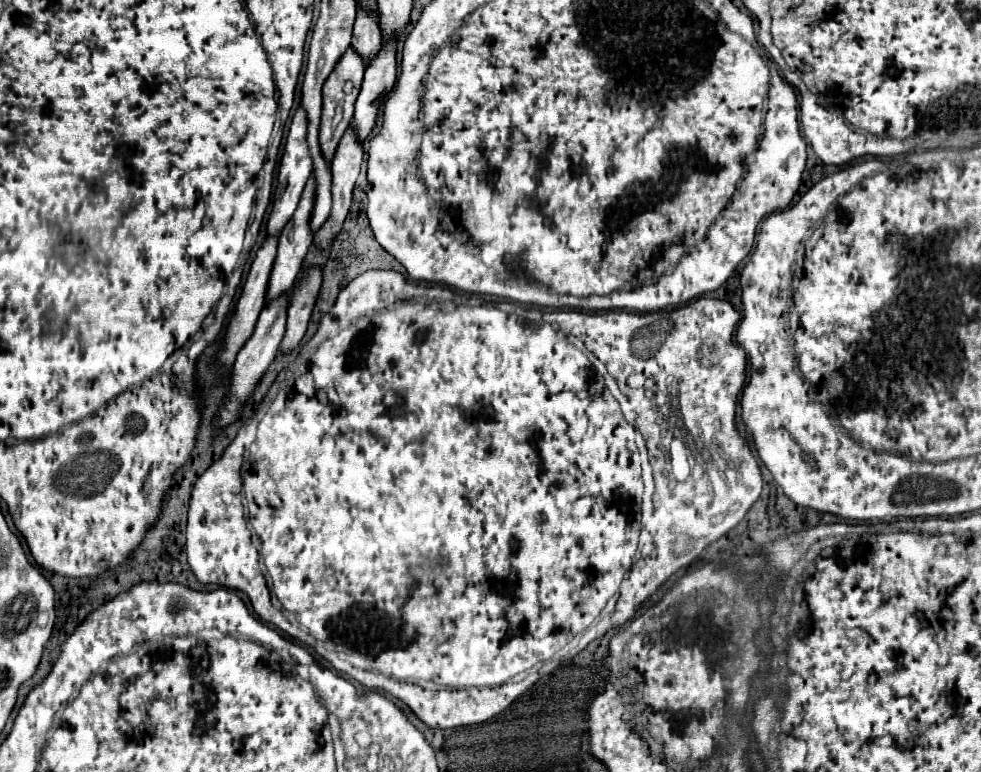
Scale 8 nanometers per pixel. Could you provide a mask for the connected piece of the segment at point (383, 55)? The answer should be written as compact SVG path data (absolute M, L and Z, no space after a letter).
M390 40L384 42L378 56L374 58L374 62L370 62L370 66L364 72L362 90L356 100L356 112L352 118L352 128L356 132L358 142L362 144L376 124L376 116L382 100L394 88L394 82L396 82L394 54L396 54L396 44L390 44Z

